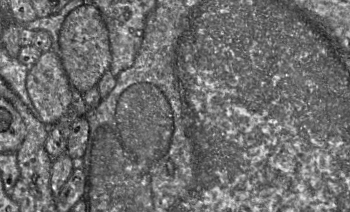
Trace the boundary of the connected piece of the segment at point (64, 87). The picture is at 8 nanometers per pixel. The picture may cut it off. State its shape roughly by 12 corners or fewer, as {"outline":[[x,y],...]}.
{"outline":[[42,52],[26,87],[48,129],[70,110],[60,56]]}

